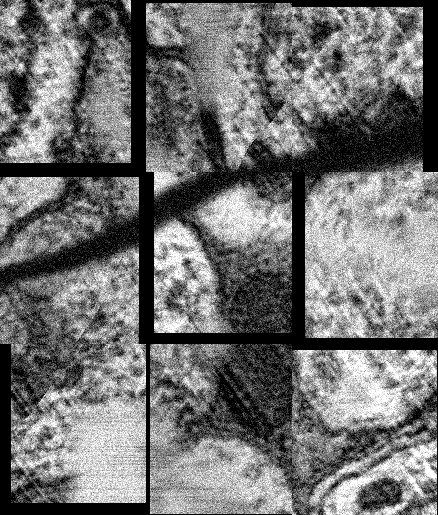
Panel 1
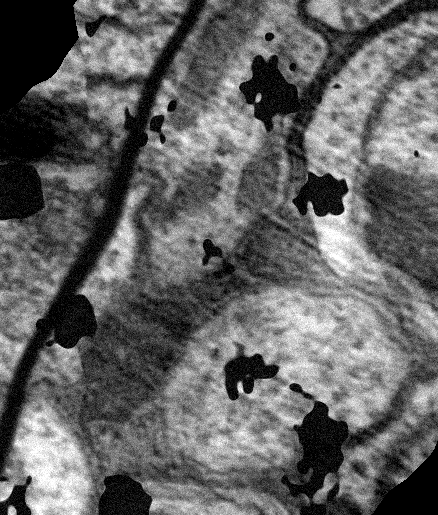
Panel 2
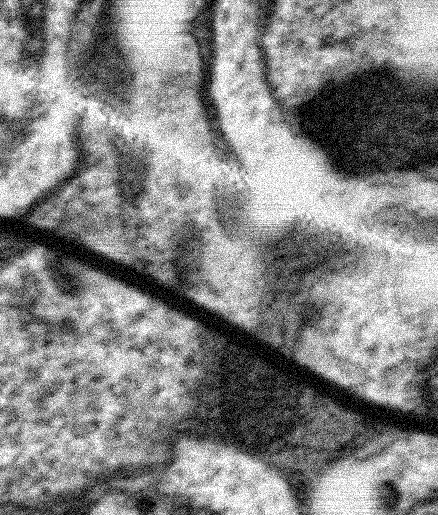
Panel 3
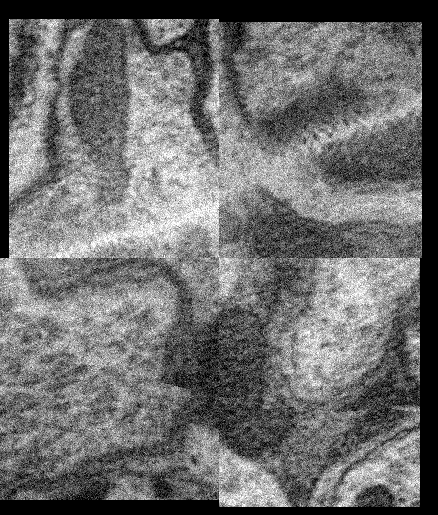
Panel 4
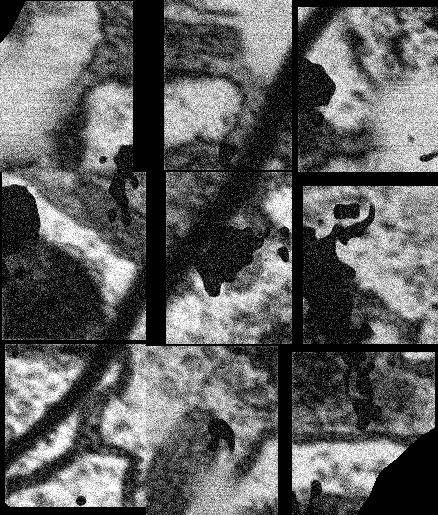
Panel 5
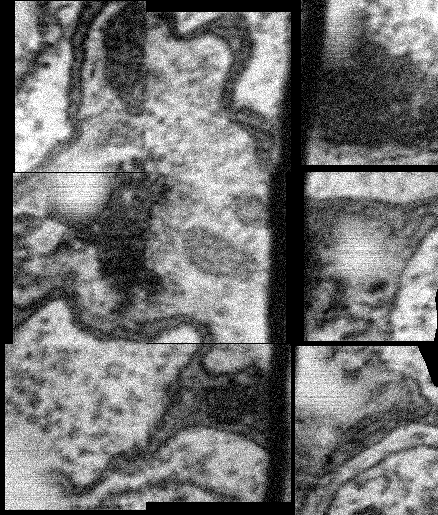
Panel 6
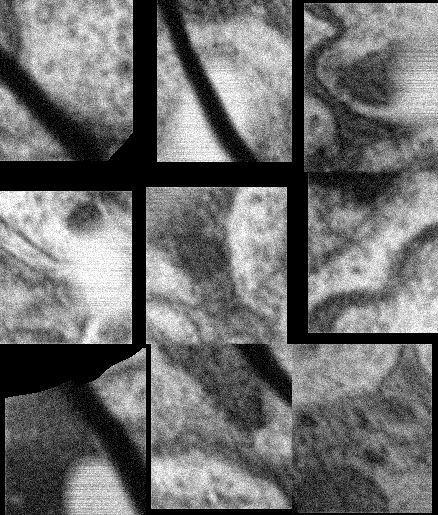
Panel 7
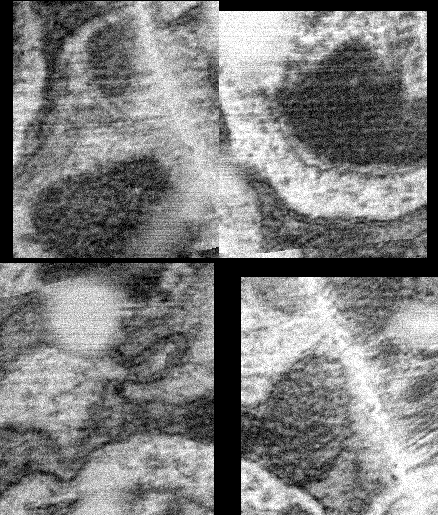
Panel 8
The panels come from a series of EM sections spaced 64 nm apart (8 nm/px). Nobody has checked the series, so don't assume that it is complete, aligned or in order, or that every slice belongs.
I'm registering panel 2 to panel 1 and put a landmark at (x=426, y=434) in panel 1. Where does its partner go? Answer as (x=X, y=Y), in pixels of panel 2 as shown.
(x=232, y=506)

